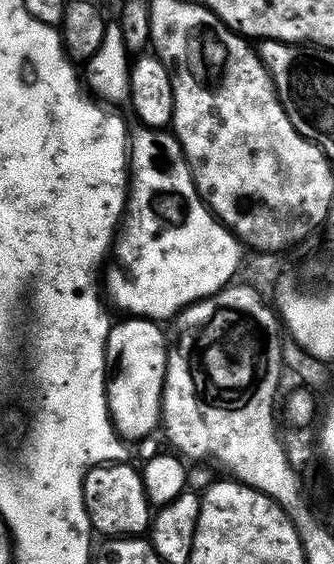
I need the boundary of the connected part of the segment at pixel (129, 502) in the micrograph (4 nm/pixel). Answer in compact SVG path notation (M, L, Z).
M113 463L100 465L91 469L84 480L84 506L88 517L92 520L92 528L104 539L136 539L149 532L154 516L153 506L148 499L148 492L144 486L144 479L139 468L131 469L128 463Z

